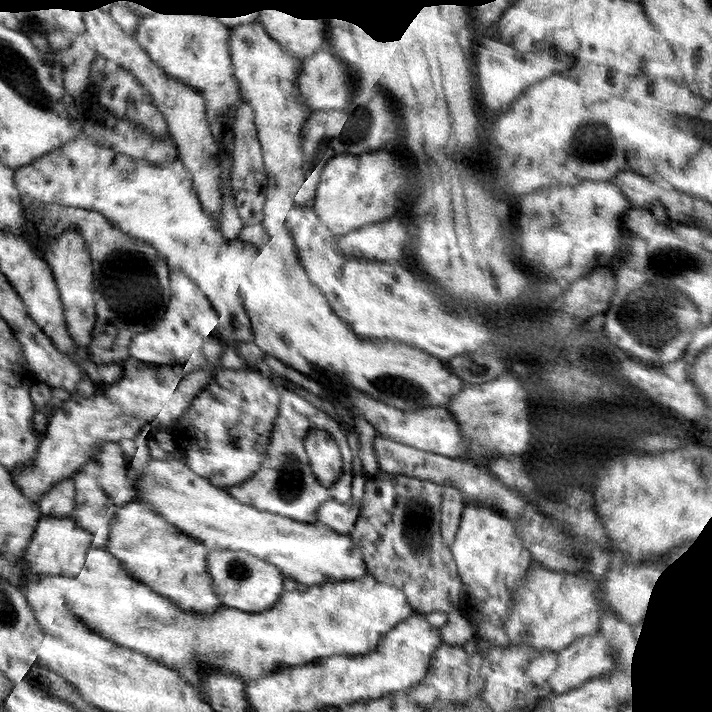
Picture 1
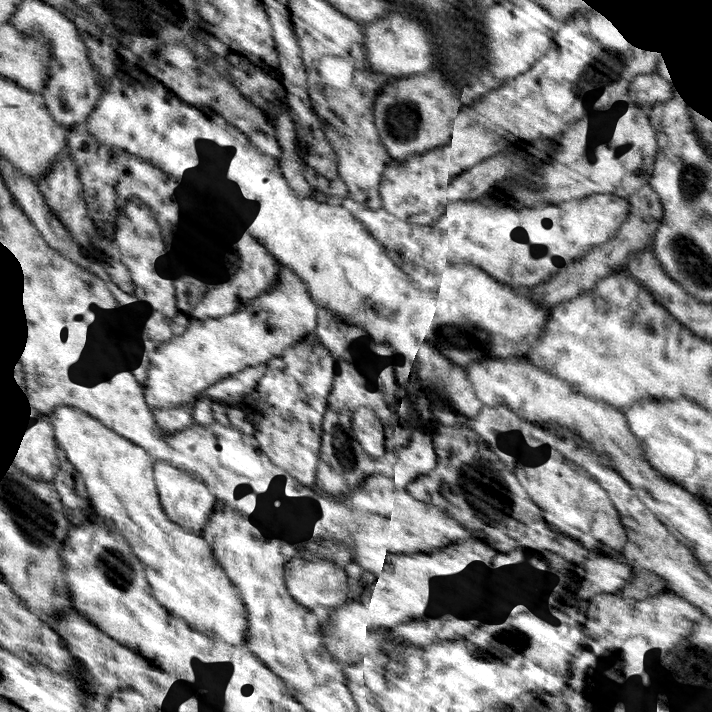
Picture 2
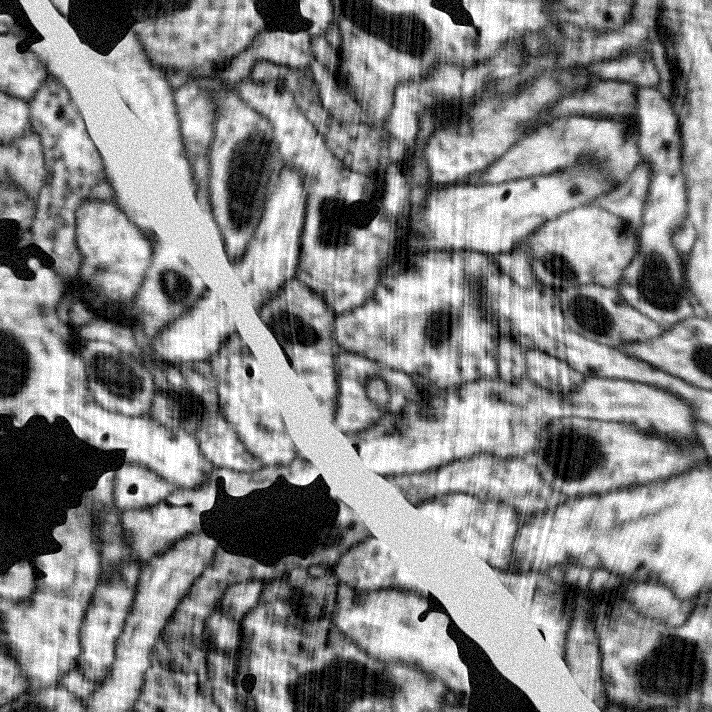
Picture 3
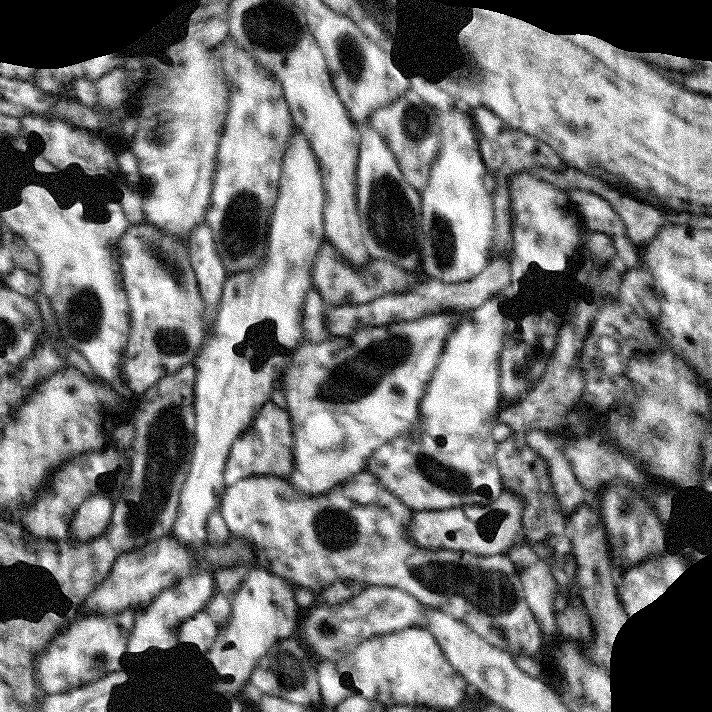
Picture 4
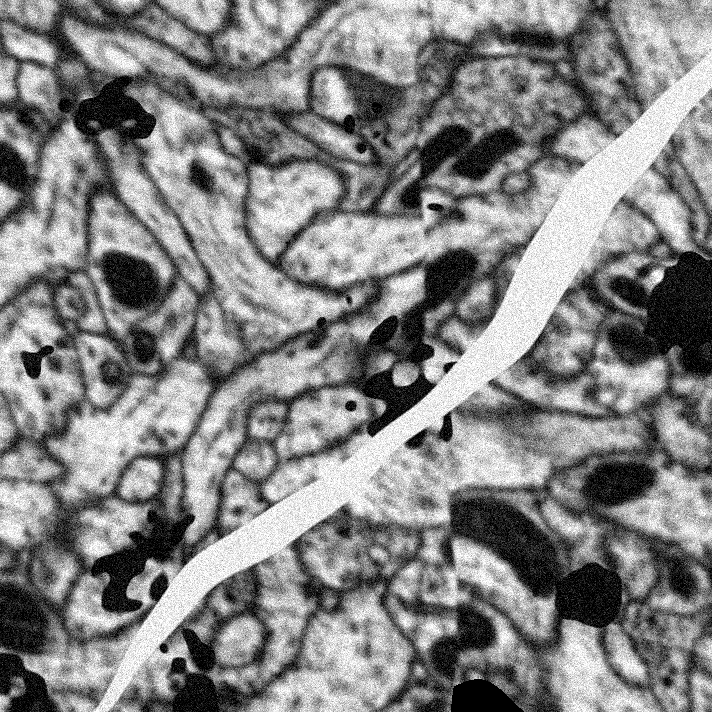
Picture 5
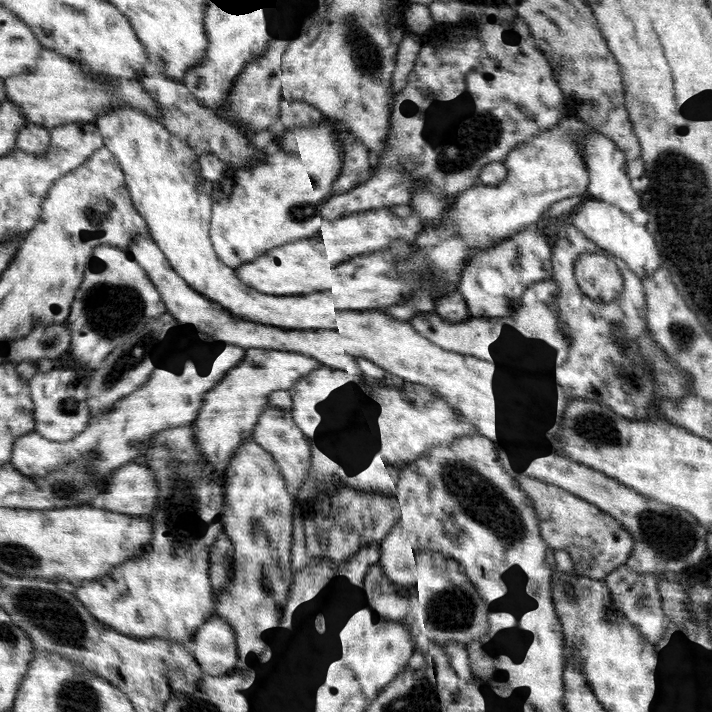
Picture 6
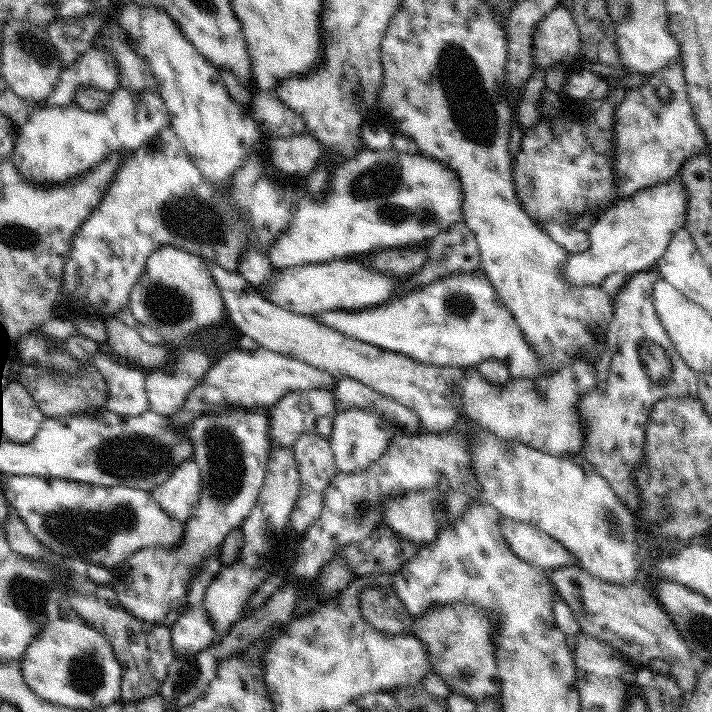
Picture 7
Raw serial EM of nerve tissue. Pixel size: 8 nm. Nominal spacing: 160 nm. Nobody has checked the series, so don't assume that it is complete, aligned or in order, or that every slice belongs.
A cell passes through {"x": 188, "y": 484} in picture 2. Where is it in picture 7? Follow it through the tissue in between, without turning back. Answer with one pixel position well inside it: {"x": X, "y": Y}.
{"x": 179, "y": 496}

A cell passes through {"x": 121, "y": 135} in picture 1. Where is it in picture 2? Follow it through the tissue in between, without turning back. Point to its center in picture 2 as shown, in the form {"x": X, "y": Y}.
{"x": 75, "y": 91}

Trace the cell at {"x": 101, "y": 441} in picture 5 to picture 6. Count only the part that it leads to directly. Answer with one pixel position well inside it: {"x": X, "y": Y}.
{"x": 168, "y": 401}

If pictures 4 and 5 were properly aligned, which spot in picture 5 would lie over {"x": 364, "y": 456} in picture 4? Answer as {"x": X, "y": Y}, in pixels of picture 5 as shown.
{"x": 331, "y": 319}

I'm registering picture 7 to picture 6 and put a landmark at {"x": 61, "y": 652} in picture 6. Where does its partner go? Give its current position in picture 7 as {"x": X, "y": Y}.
{"x": 67, "y": 629}

